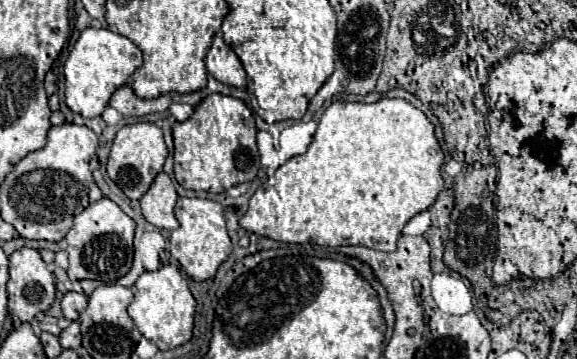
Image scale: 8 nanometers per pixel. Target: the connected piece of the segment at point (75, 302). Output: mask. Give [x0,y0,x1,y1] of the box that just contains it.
[61,292,87,320]

